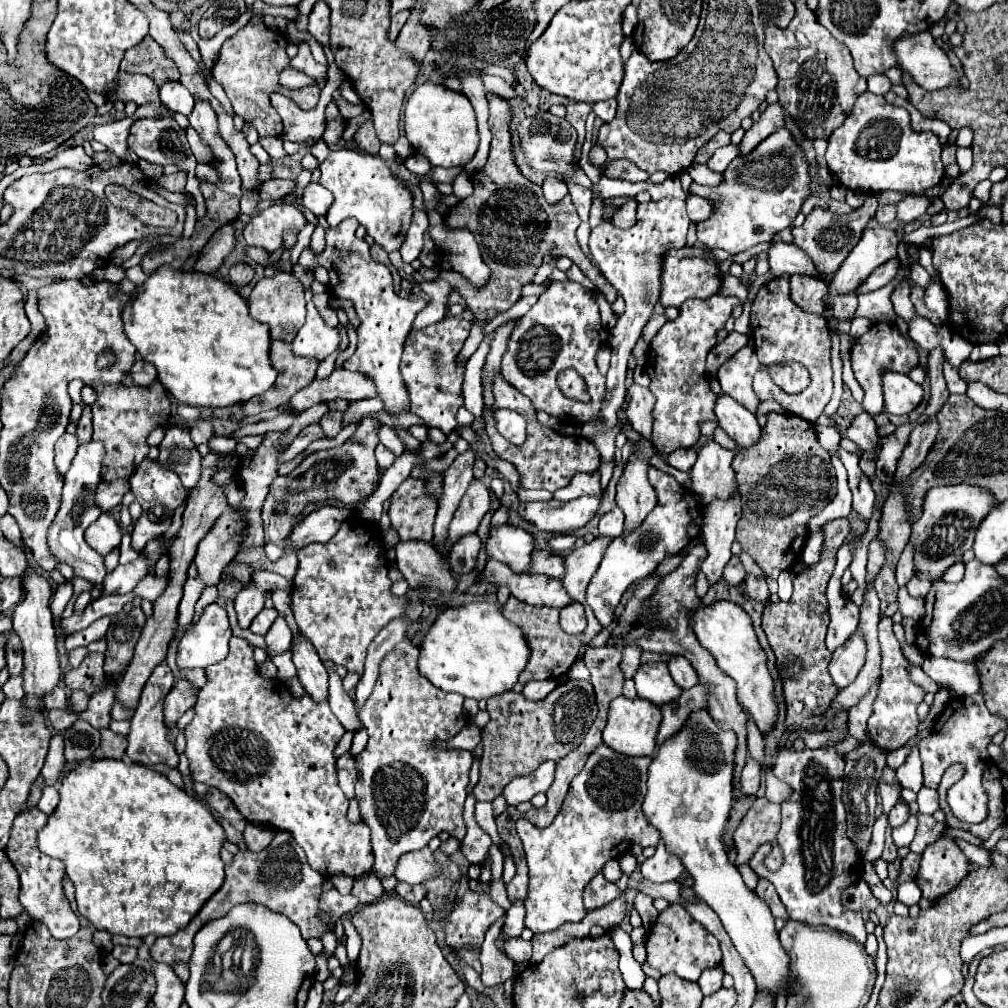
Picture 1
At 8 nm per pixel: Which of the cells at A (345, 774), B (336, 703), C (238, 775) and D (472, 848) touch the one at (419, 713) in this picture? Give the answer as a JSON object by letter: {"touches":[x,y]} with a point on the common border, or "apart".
{"A":{"touches":[357,777]},"B":{"touches":[360,718]},"C":{"touches":[370,843]},"D":{"touches":[465,830]}}

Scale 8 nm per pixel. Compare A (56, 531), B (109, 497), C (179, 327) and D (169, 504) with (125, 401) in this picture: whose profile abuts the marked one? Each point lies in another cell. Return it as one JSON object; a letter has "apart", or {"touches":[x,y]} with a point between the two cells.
{"A":{"touches":[102,456]},"B":{"touches":[114,479]},"C":{"touches":[165,389]},"D":{"touches":[136,466]}}

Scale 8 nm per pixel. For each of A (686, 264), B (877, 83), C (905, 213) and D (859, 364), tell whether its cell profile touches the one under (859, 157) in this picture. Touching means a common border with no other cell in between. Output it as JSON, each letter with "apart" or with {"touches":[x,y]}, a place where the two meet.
{"A":"apart","B":{"touches":[874,92]},"C":{"touches":[916,195]},"D":"apart"}

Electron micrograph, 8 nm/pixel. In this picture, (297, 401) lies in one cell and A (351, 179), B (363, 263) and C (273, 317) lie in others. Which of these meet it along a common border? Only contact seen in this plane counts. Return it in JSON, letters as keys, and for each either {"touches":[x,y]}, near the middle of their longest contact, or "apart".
{"A":"apart","B":{"touches":[364,375]},"C":"apart"}

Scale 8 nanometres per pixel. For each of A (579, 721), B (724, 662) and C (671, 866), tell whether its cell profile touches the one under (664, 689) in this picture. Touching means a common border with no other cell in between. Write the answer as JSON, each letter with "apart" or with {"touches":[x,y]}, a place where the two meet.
{"A":"apart","B":"apart","C":"apart"}

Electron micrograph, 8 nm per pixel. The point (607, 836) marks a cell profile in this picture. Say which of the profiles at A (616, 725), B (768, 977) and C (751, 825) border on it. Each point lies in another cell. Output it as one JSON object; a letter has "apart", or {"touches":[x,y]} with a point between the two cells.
{"A":{"touches":[625,753]},"B":{"touches":[643,801]},"C":"apart"}

